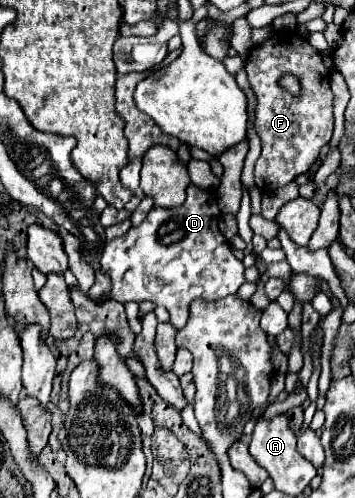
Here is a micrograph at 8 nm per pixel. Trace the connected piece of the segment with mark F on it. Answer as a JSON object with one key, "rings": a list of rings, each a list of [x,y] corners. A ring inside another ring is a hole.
{"rings":[[[275,31],[269,39],[265,39],[261,45],[257,45],[245,63],[251,89],[257,95],[257,109],[255,109],[255,129],[261,137],[261,157],[255,165],[255,185],[261,193],[275,191],[287,183],[291,183],[297,175],[305,173],[315,161],[325,143],[329,143],[333,135],[333,93],[329,89],[329,69],[323,65],[323,59],[315,47],[309,45],[309,41],[303,35],[289,33],[289,31]],[[283,75],[295,75],[299,79],[301,91],[299,95],[291,95],[283,87],[279,87],[279,79]]]}

